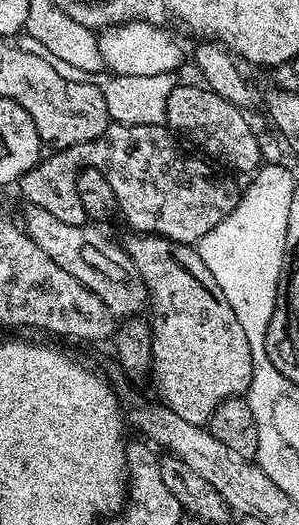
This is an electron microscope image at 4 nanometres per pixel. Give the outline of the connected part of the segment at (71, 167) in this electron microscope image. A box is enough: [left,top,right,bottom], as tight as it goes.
[20,122,239,245]

